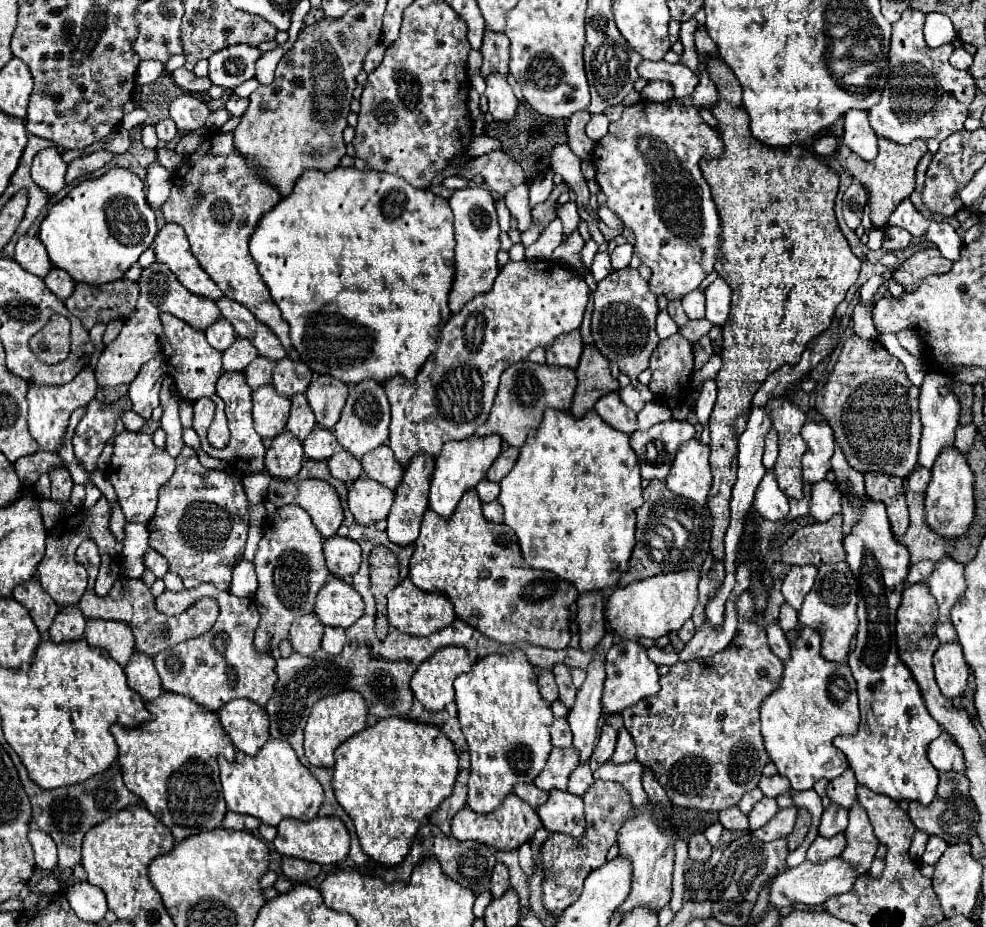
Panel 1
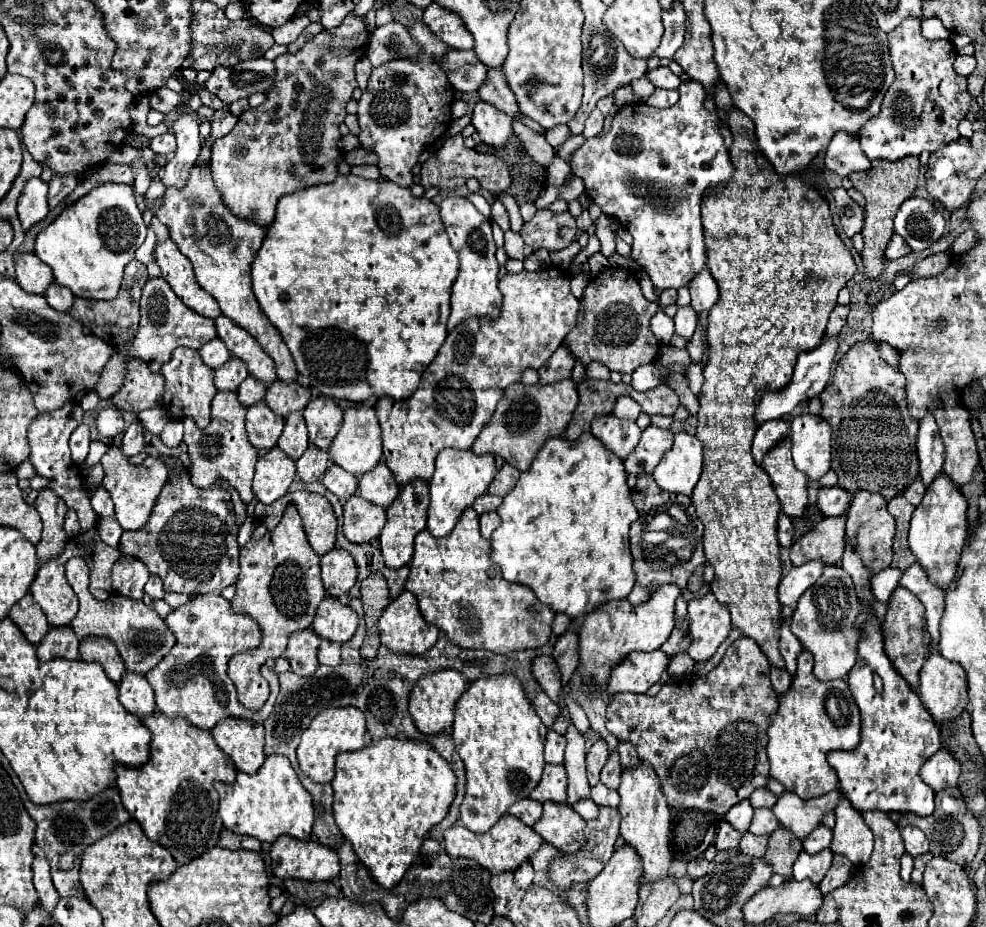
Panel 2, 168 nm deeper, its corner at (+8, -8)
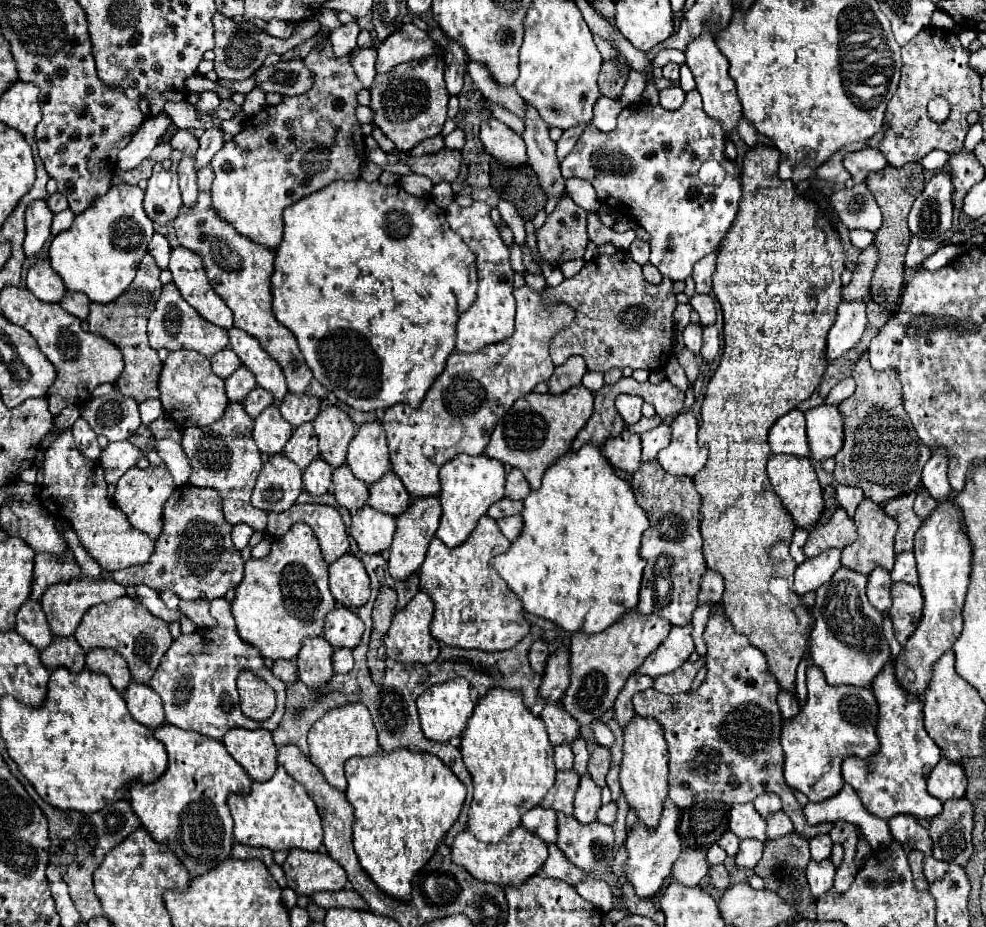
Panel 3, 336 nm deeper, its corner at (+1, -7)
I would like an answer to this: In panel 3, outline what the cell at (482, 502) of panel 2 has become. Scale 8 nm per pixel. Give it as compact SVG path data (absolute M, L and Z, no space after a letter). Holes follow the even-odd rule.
M500 499L498 503L494 503L494 507L490 507L488 515L494 519L502 519L508 515L516 515L522 511L522 501L512 501L512 499Z

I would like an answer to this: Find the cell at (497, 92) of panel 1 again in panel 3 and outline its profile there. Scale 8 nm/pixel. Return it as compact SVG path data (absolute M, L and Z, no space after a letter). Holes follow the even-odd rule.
M486 119L480 129L480 139L488 155L506 167L522 167L528 163L526 145L508 125L498 119Z

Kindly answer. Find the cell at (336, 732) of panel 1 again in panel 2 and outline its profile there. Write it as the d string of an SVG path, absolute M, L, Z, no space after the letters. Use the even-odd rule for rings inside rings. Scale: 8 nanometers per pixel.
M343 706L343 708L327 708L319 712L309 728L301 736L301 744L297 748L299 768L313 782L331 782L335 776L335 756L345 750L359 750L365 746L365 716L359 708Z

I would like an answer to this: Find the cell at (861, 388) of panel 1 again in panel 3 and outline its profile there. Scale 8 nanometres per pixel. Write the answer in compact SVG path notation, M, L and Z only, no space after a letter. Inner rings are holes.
M866 355L854 365L852 377L856 381L856 393L840 403L844 415L844 447L838 451L834 479L842 485L854 485L864 491L868 499L878 505L920 489L922 469L932 451L916 437L906 411L902 411L902 397L898 377L894 371L874 371Z

